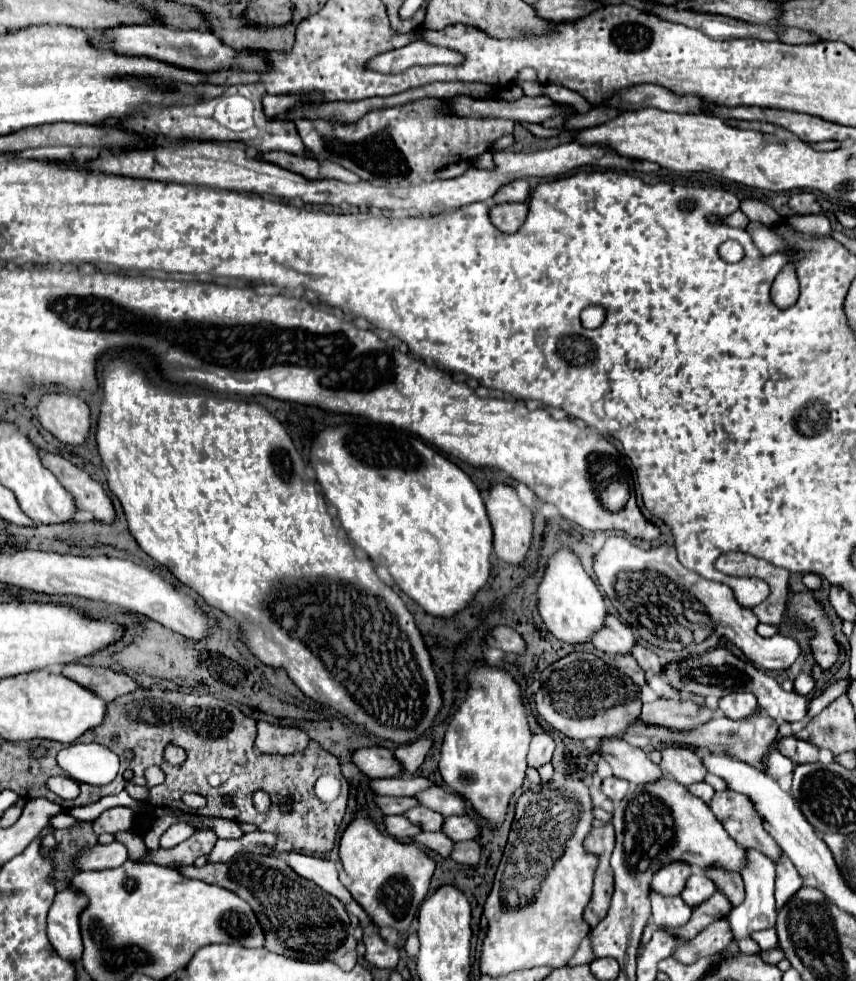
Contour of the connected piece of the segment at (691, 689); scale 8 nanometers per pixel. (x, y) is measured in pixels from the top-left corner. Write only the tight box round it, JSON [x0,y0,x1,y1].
[662,646,808,722]

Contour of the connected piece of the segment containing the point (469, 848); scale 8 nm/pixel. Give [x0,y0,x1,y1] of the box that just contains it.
[452,842,482,866]

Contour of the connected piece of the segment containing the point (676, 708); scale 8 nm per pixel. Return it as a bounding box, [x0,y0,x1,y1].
[642,698,714,730]

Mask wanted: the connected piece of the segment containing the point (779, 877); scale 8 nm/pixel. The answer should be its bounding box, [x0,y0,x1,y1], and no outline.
[776,852,802,906]

